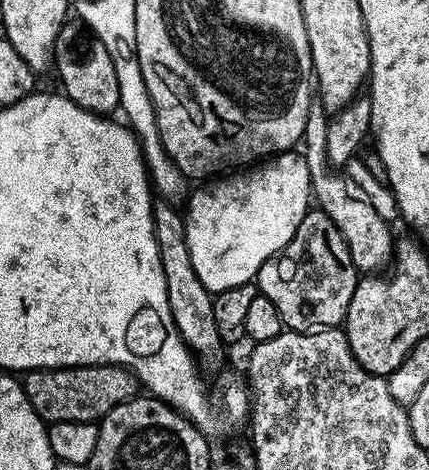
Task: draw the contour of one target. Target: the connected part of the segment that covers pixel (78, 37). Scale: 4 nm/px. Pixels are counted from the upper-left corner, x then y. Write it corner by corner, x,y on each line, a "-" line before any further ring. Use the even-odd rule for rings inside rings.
78,21
62,24
52,52
52,67
58,70
58,79
63,87
61,90
76,106
103,117
114,113
110,111
119,110
120,85
116,81
112,57
108,57
108,49
104,49
102,42
92,34
89,27

